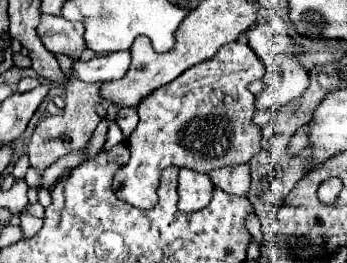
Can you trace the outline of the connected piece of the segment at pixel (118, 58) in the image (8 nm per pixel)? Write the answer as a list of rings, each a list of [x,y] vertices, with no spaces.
[[[113,52],[105,56],[95,56],[93,60],[75,60],[71,78],[83,80],[83,82],[103,82],[103,80],[119,80],[125,76],[131,64],[131,52]]]

